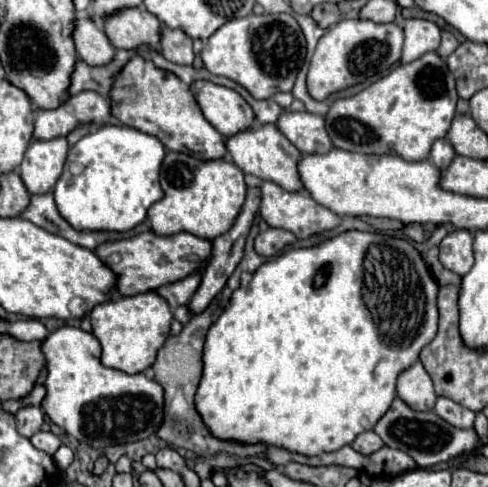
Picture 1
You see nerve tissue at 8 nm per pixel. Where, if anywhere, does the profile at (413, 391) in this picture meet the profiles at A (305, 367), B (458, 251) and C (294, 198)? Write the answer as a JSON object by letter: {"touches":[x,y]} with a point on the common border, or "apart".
{"A":{"touches":[400,374]},"B":"apart","C":"apart"}

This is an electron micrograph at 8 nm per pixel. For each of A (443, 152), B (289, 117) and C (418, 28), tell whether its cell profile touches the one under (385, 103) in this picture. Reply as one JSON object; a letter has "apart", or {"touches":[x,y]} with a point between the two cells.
{"A":{"touches":[432,144]},"B":{"touches":[326,131]},"C":{"touches":[417,58]}}

